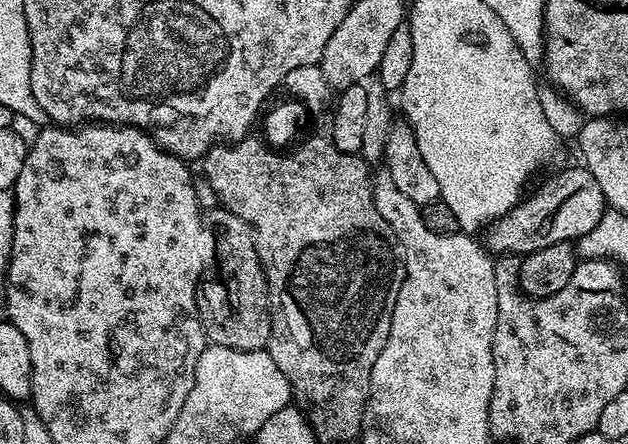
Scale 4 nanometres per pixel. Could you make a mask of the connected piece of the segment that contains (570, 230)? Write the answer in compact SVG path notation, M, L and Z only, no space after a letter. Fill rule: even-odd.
M585 167L562 169L550 177L531 197L525 196L504 216L491 221L485 230L484 245L494 255L525 255L565 241L577 243L608 212L604 191L592 171Z

